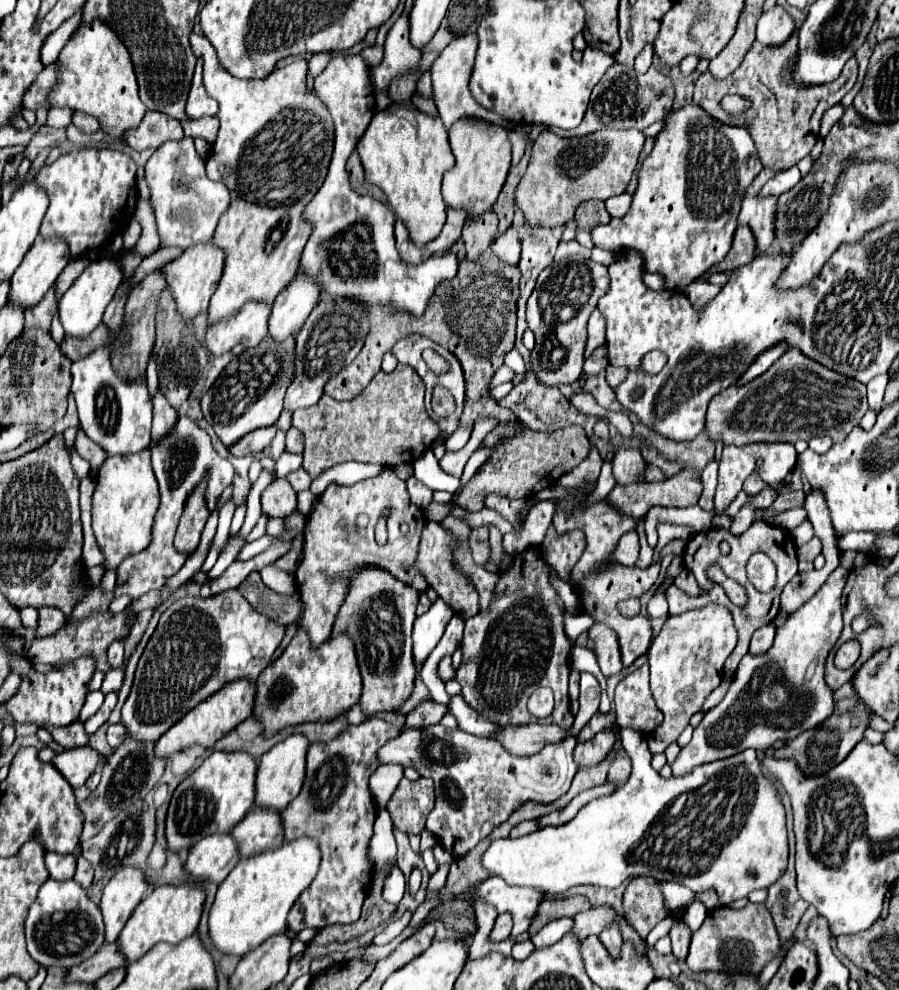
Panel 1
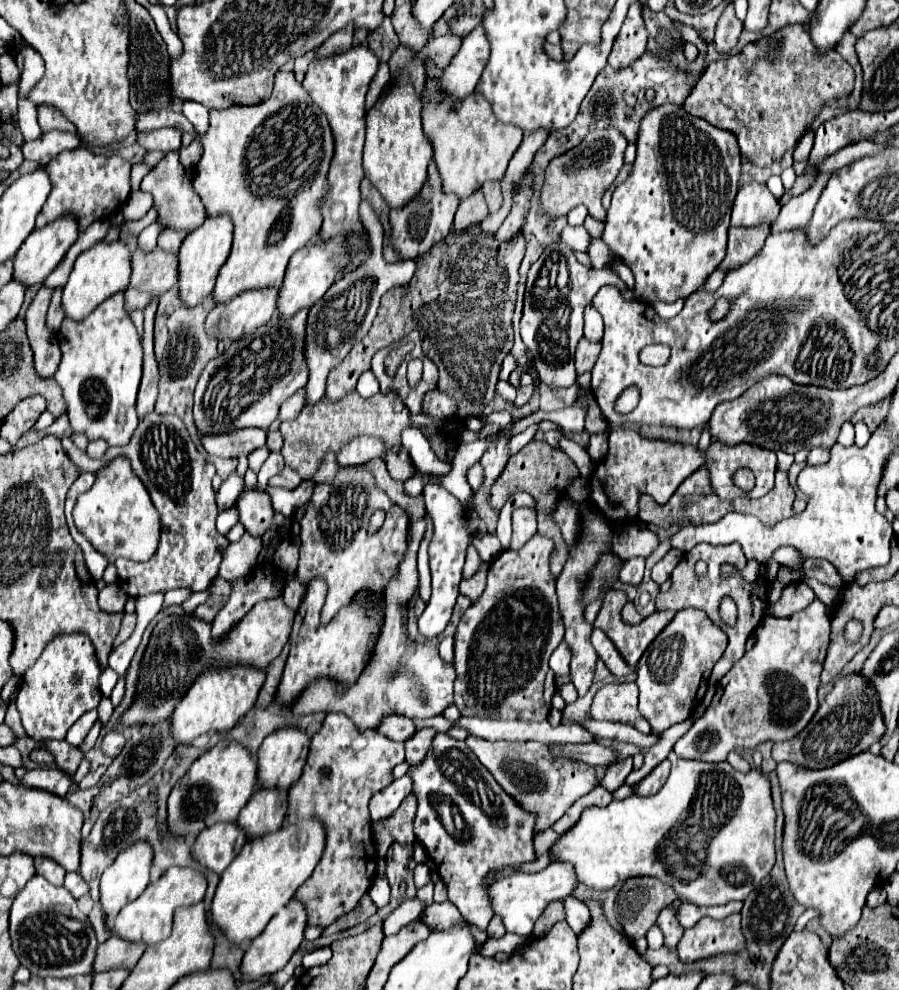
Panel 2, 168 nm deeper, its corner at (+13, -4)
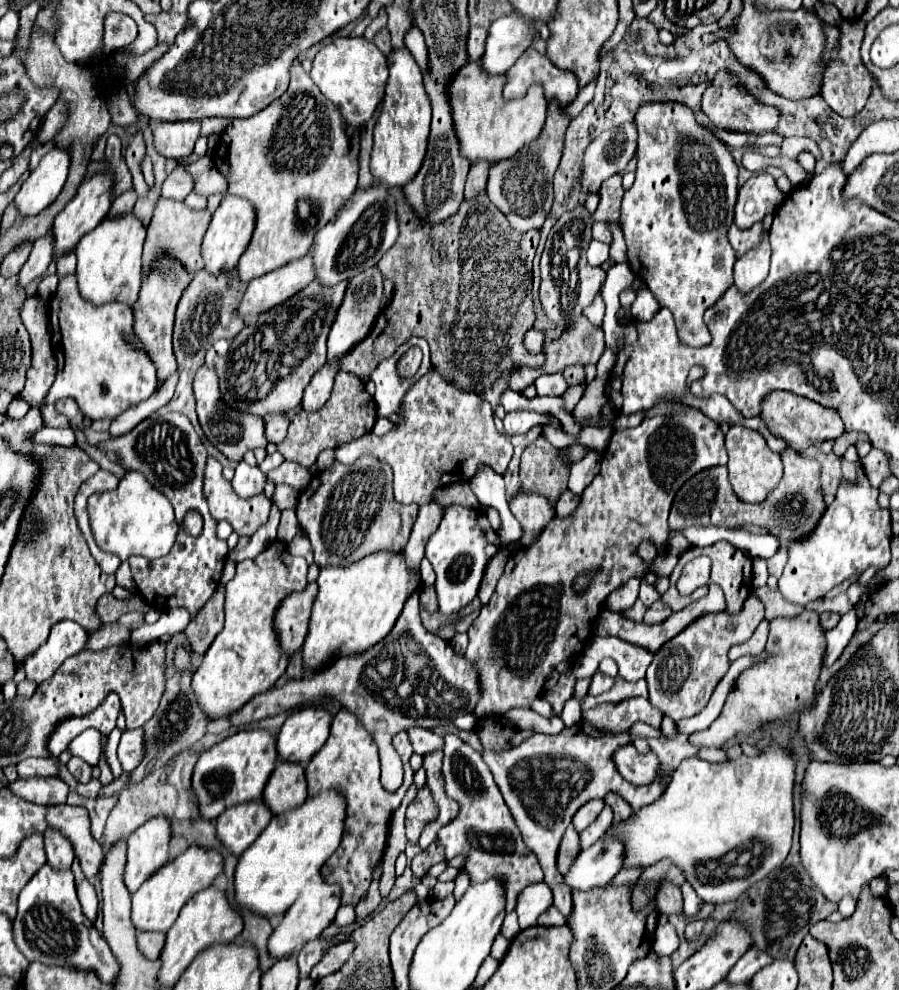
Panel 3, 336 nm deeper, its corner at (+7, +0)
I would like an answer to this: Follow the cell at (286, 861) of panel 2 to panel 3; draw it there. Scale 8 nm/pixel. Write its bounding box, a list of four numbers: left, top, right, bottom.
[234,788,346,918]

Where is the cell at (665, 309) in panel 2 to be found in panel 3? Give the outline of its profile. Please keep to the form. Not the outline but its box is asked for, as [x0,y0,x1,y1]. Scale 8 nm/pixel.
[630,288,660,320]

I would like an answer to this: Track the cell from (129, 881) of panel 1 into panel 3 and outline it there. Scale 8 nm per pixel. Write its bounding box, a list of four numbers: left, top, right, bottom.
[126,816,172,894]

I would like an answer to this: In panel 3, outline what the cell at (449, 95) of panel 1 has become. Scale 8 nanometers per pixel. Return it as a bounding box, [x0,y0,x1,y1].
[482,14,536,74]

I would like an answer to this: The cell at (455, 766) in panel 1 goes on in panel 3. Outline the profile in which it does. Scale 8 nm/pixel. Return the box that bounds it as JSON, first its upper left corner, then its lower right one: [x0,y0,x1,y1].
[438,734,543,912]

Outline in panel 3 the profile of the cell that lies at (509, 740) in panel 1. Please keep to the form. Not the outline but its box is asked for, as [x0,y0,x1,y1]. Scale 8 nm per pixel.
[614,744,660,786]

